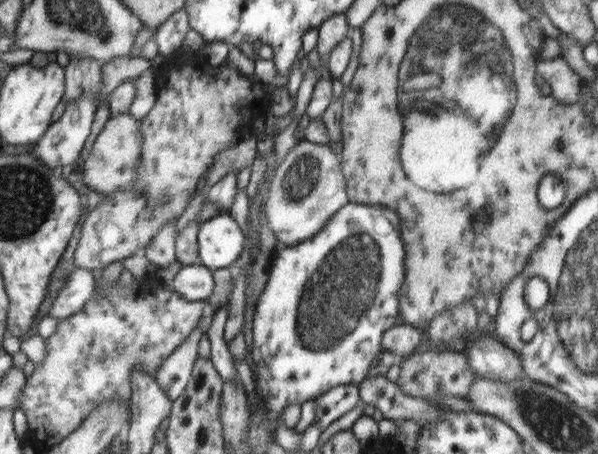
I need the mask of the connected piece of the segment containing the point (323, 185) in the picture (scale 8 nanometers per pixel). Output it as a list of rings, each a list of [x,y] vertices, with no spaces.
[[[306,140],[297,142],[274,170],[262,214],[266,226],[272,230],[278,246],[294,246],[317,234],[330,218],[345,204],[350,204],[346,189],[346,173],[342,172],[342,152],[334,152],[329,144],[316,144]]]

